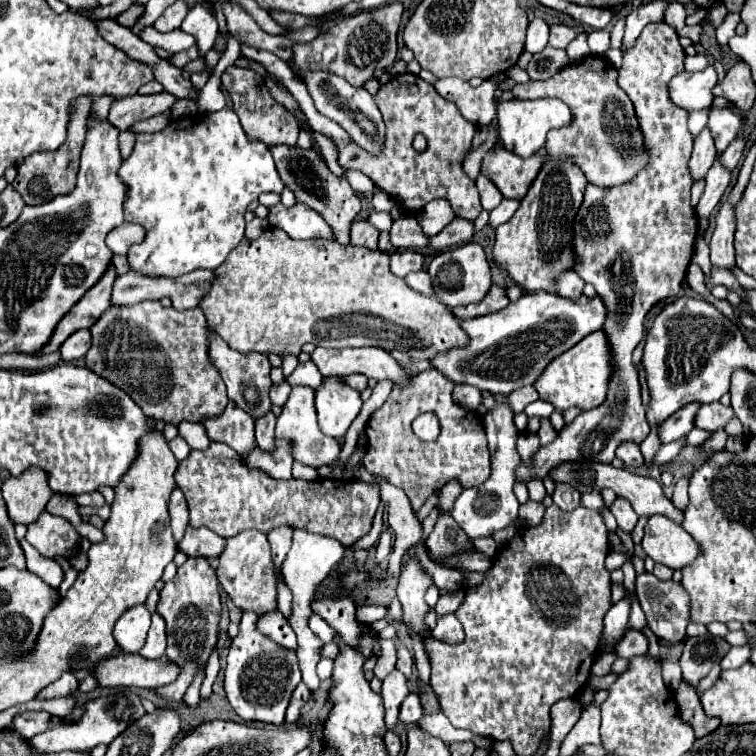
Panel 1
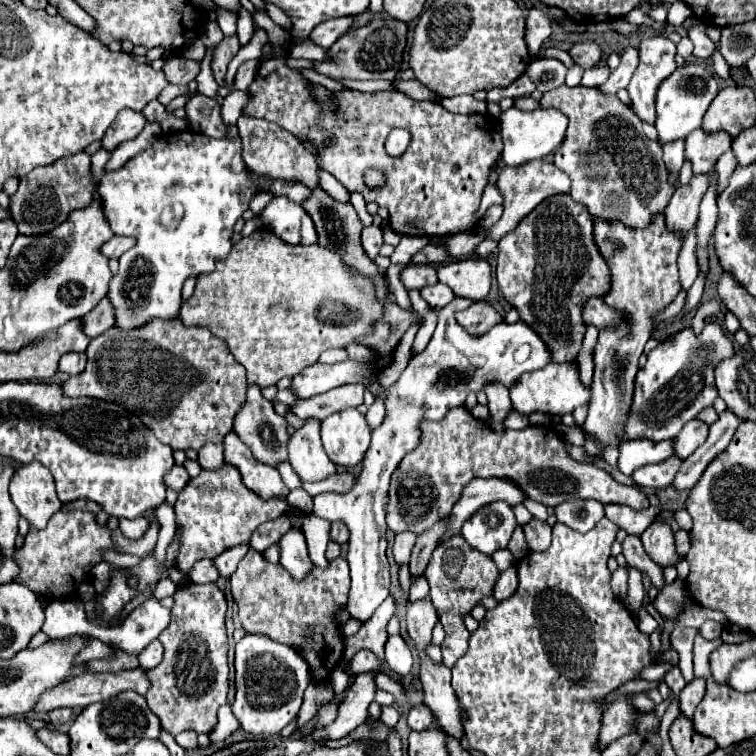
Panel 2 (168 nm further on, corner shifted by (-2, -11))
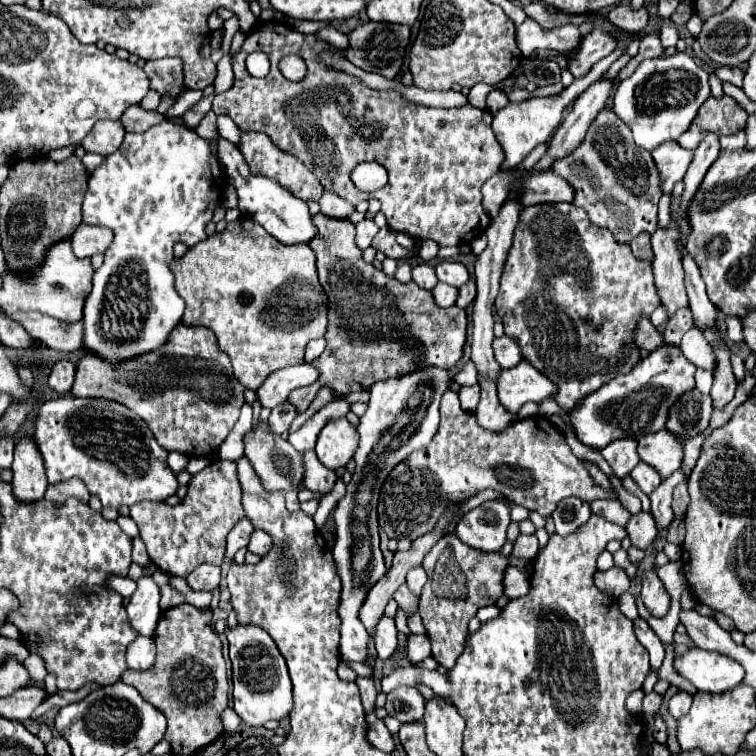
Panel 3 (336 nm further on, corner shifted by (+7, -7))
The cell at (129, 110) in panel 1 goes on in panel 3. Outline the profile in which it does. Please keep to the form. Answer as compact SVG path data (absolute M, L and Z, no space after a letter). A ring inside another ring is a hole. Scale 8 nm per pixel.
M98 121L94 123L92 131L82 139L82 147L86 153L98 153L98 155L112 155L124 139L124 127L120 121Z

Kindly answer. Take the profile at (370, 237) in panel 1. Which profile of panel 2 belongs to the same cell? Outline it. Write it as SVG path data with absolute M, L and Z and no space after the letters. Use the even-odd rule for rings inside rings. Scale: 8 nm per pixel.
M369 225L363 229L363 235L361 235L361 245L367 253L369 259L375 259L379 255L379 249L383 245L383 237L381 237L381 227L377 225Z

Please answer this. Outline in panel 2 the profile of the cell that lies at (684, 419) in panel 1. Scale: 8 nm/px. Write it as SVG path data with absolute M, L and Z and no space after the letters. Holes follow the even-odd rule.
M673 439L623 441L623 447L619 447L619 469L621 469L621 473L631 475L631 471L635 471L637 467L643 467L649 463L663 463L673 453L675 453Z

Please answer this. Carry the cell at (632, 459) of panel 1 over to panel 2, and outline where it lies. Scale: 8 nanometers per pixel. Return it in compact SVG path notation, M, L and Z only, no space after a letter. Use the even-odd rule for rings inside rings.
M673 455L671 459L657 463L657 465L645 465L639 467L637 471L633 471L633 481L651 489L661 489L673 483L679 467L681 467L681 459L677 455Z

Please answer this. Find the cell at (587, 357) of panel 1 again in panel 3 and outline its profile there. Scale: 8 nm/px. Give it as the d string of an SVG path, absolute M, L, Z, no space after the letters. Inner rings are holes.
M520 361L512 369L502 369L496 379L498 401L508 413L516 413L524 403L540 403L554 397L554 383L550 383L528 361Z

